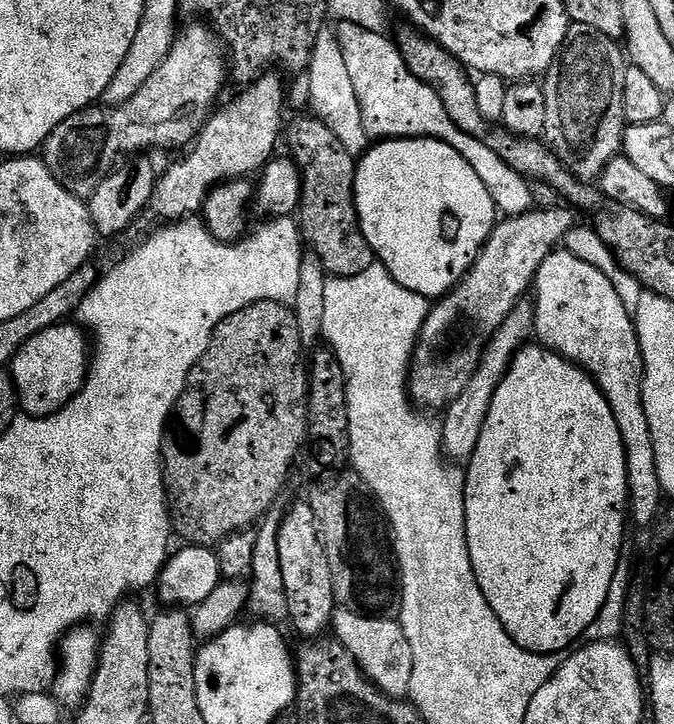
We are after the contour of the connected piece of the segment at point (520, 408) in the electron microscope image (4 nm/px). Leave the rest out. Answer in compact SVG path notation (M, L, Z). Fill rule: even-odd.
M543 346L532 347L521 348L513 358L506 378L502 378L498 390L494 390L494 402L490 402L490 414L486 414L482 438L478 438L478 446L466 464L466 546L470 550L470 566L474 566L474 578L478 578L478 586L486 602L490 602L490 610L498 614L498 622L502 622L510 638L514 638L514 642L527 652L560 654L565 651L563 648L571 649L577 643L575 640L587 633L588 627L594 618L600 616L602 606L608 600L608 591L623 546L626 517L629 515L626 446L622 442L622 430L618 430L618 422L614 420L614 410L610 410L610 402L606 402L596 381L584 369L559 356L557 352L551 352Z

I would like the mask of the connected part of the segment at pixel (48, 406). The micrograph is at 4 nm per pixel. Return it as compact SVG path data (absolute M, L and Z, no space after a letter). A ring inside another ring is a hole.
M75 323L56 324L53 328L34 334L30 342L26 342L16 351L16 357L10 365L12 381L23 415L35 418L60 412L72 401L73 396L77 396L82 390L84 380L88 377L89 363L89 337L85 329Z

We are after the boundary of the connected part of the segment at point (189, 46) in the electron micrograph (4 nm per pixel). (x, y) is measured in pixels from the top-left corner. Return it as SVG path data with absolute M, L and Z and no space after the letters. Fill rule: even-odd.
M192 22L188 29L181 31L172 44L170 54L146 78L146 86L134 94L124 104L115 106L93 106L84 108L78 114L66 118L54 131L48 135L42 145L42 159L44 165L58 178L58 182L70 194L81 198L89 198L98 190L98 186L106 179L110 172L117 167L119 158L123 152L140 154L143 148L180 148L191 145L208 123L209 116L217 107L216 99L224 88L224 79L230 76L230 64L226 59L226 49L217 33L207 23Z

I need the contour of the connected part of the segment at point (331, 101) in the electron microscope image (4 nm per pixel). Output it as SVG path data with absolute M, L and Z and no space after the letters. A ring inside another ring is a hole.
M326 26L318 34L318 42L314 42L312 61L306 69L308 76L308 100L312 103L311 115L321 120L353 154L363 154L370 147L370 137L366 134L366 126L362 126L362 106L358 106L358 94L354 94L354 86L350 82L350 74L346 70L346 58L342 46L336 37L336 28Z

